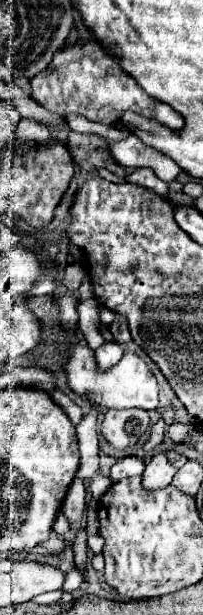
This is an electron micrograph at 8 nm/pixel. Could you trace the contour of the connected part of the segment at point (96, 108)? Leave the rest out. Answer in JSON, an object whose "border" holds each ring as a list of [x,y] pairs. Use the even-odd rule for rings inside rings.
{"border":[[[87,41],[85,45],[71,45],[61,49],[55,59],[49,63],[45,71],[35,75],[31,79],[31,97],[45,109],[67,115],[67,113],[79,113],[91,121],[101,123],[115,123],[125,111],[139,113],[143,117],[155,119],[163,123],[169,129],[181,129],[183,117],[165,103],[157,103],[145,91],[131,79],[119,65],[117,59],[107,55],[103,47],[99,47],[95,41]]]}

